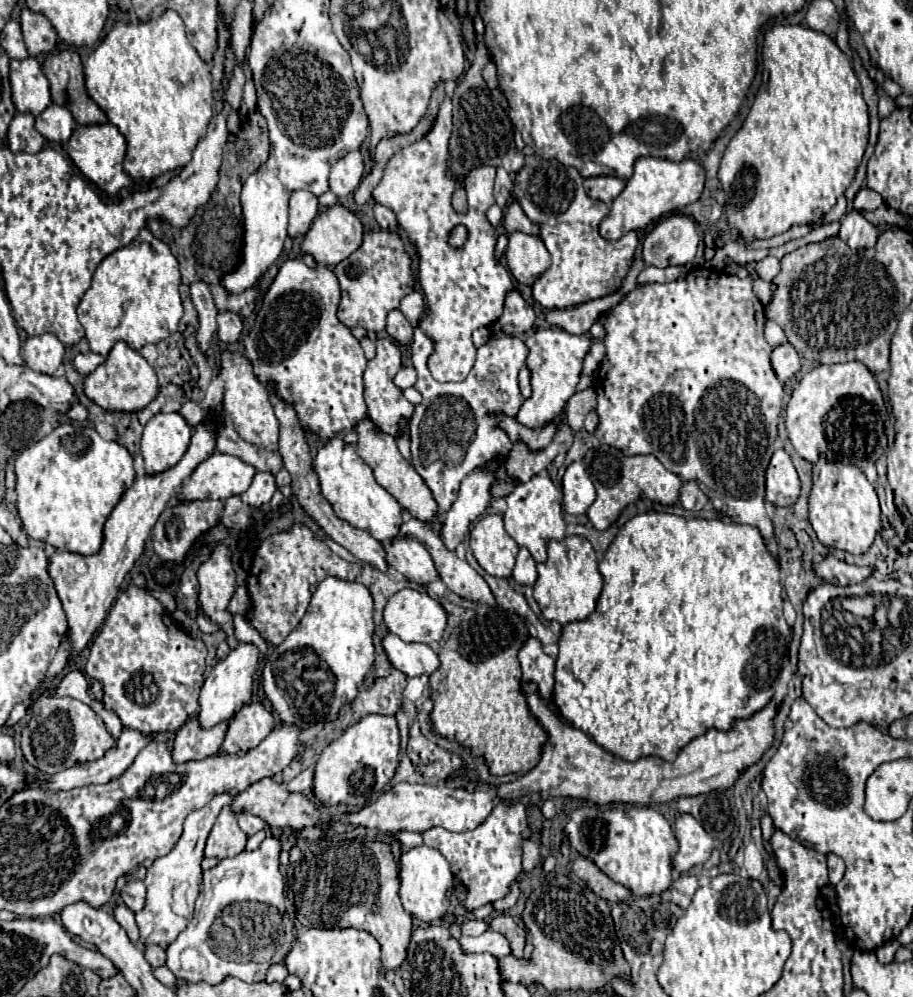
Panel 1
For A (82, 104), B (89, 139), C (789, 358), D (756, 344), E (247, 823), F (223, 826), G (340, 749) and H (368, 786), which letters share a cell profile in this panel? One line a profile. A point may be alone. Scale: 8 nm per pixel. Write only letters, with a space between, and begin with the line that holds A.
A
B
C
D
E
F
G H

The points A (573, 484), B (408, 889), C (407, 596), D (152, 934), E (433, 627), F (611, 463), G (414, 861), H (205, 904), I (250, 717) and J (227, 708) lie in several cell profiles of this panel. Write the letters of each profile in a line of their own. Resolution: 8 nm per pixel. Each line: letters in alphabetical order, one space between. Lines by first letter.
A
B G
C E
D
F
H
I
J

